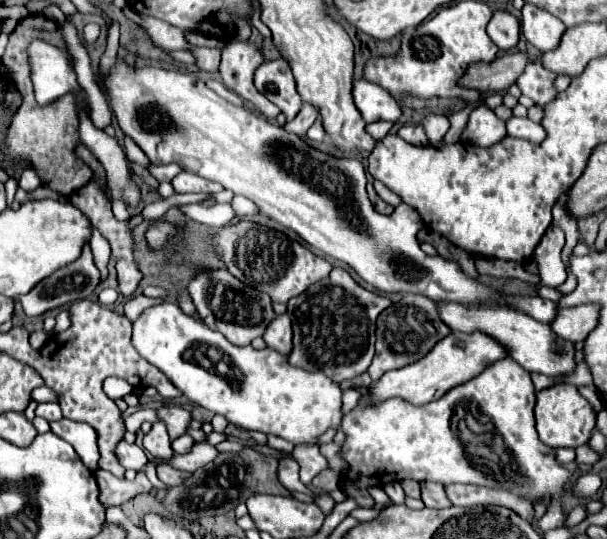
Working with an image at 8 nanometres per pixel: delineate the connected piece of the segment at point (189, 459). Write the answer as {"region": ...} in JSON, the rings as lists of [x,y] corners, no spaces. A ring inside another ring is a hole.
{"region":[[[195,444],[193,450],[189,450],[187,454],[175,454],[171,460],[157,462],[157,464],[169,464],[169,466],[175,466],[175,468],[185,470],[185,472],[195,472],[195,470],[199,470],[203,464],[211,462],[217,454],[219,454],[219,452],[215,450],[215,446]]]}

